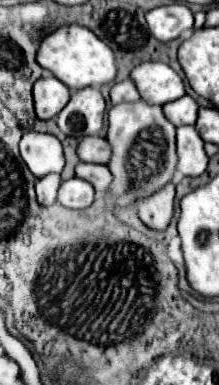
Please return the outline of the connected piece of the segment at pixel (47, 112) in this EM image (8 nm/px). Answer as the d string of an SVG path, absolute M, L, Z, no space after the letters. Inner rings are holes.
M55 76L51 78L39 78L33 86L33 98L35 98L35 112L39 118L49 120L55 118L57 112L69 102L69 88L59 82Z

